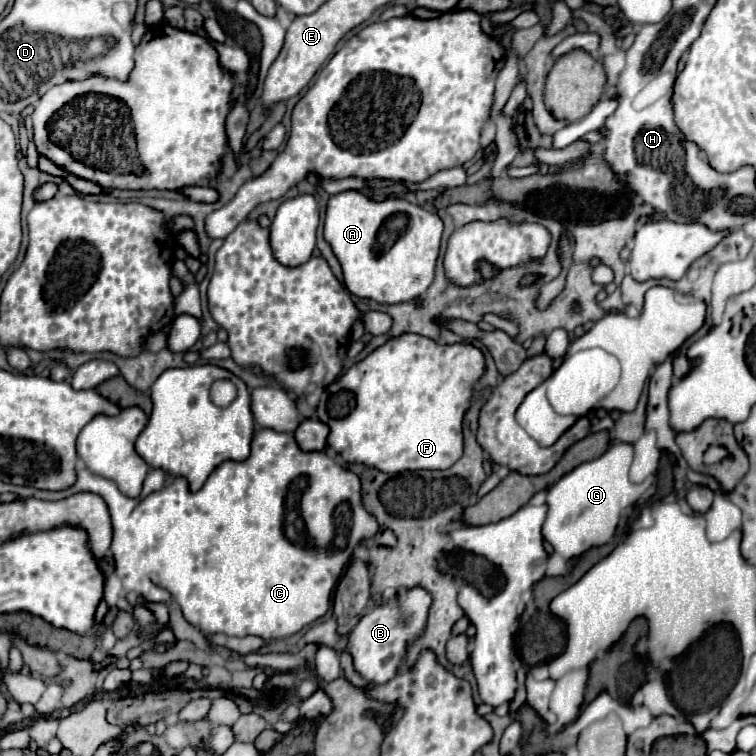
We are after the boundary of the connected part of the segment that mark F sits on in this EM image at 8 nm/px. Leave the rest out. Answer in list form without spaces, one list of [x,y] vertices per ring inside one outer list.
[[[402,334],[350,366],[330,384],[318,404],[318,418],[330,426],[328,446],[348,464],[364,464],[386,474],[404,470],[444,470],[462,456],[462,416],[470,408],[472,390],[484,372],[484,356],[472,344],[440,346],[418,334]]]

